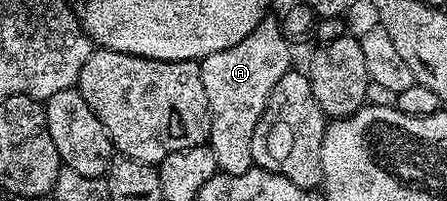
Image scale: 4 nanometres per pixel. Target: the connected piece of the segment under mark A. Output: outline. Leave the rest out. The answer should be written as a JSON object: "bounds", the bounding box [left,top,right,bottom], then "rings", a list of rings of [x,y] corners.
{"bounds":[199,17,292,175],"rings":[[[264,17],[256,29],[237,43],[237,47],[217,51],[199,61],[201,83],[205,83],[205,99],[209,99],[211,112],[209,144],[220,173],[241,175],[252,169],[253,131],[257,131],[265,103],[269,103],[269,95],[273,87],[277,87],[277,79],[292,68],[292,46],[283,38],[280,22],[276,18],[274,21],[273,17]]]}

